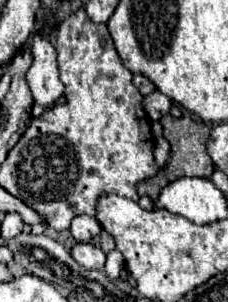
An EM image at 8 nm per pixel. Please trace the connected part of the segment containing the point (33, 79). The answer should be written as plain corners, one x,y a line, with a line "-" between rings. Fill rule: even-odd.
37,32
31,38
33,64
27,72
27,84
33,92
33,98
43,108
51,108
63,96
63,82
59,80
55,46
49,40
47,32

